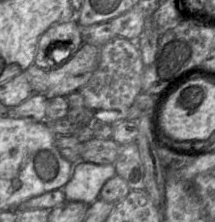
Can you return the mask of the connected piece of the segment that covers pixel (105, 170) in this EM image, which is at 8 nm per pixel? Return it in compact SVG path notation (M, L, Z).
M79 161L73 167L69 181L62 188L67 201L82 201L87 205L99 198L104 183L117 175L114 164Z

